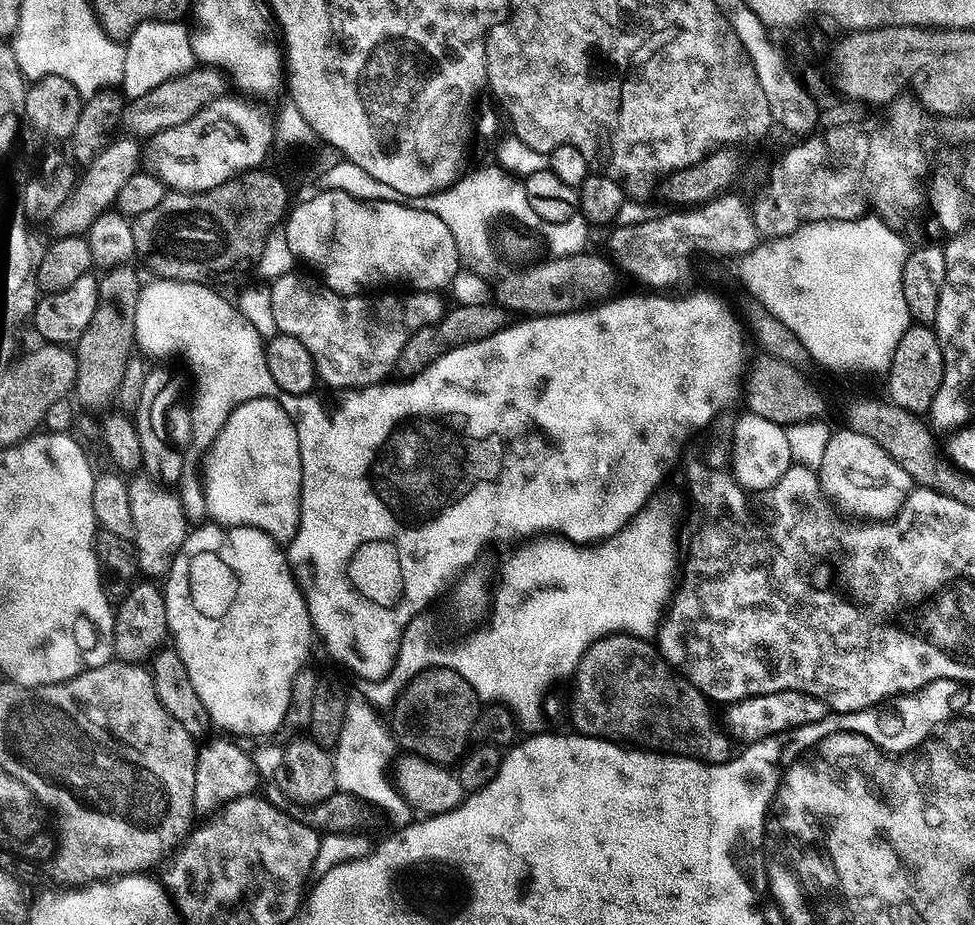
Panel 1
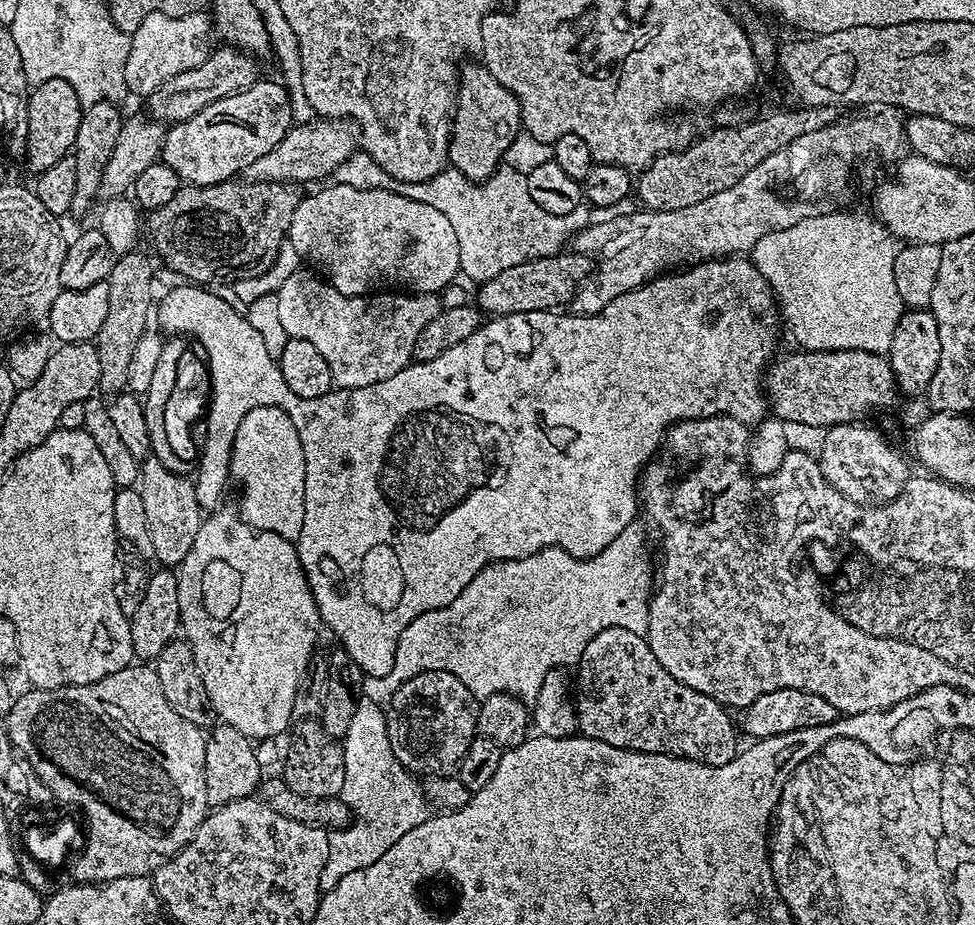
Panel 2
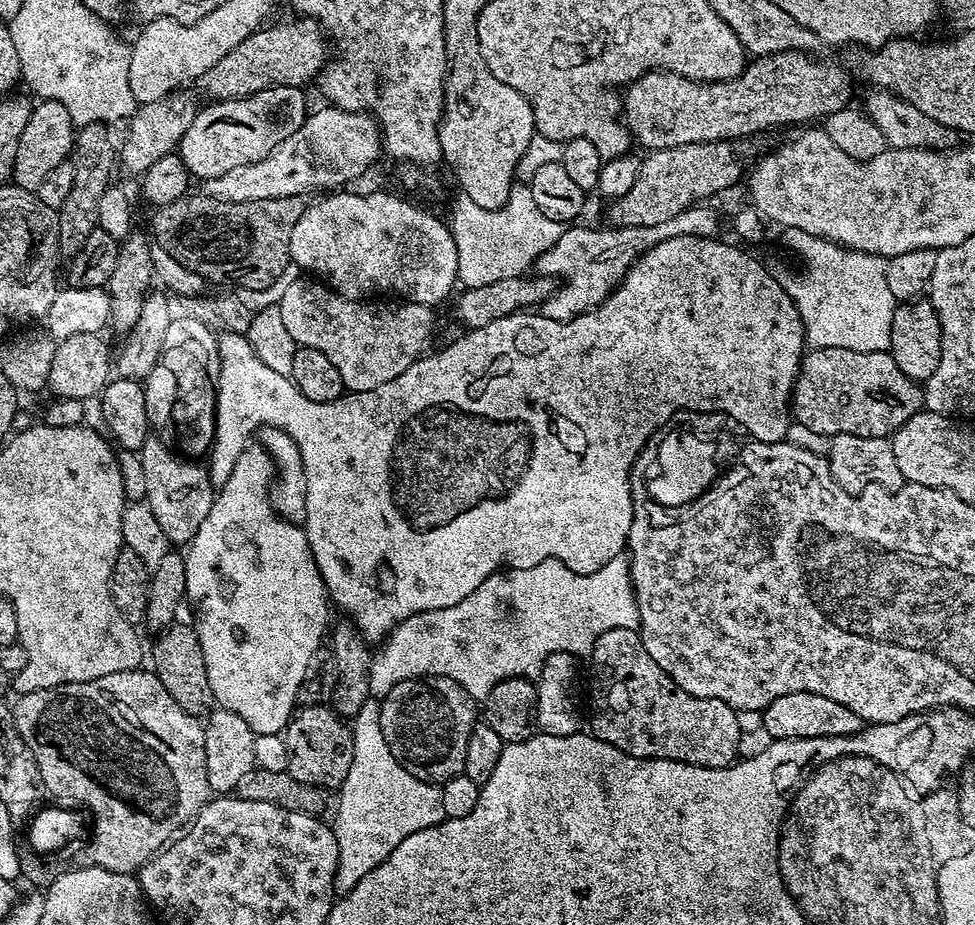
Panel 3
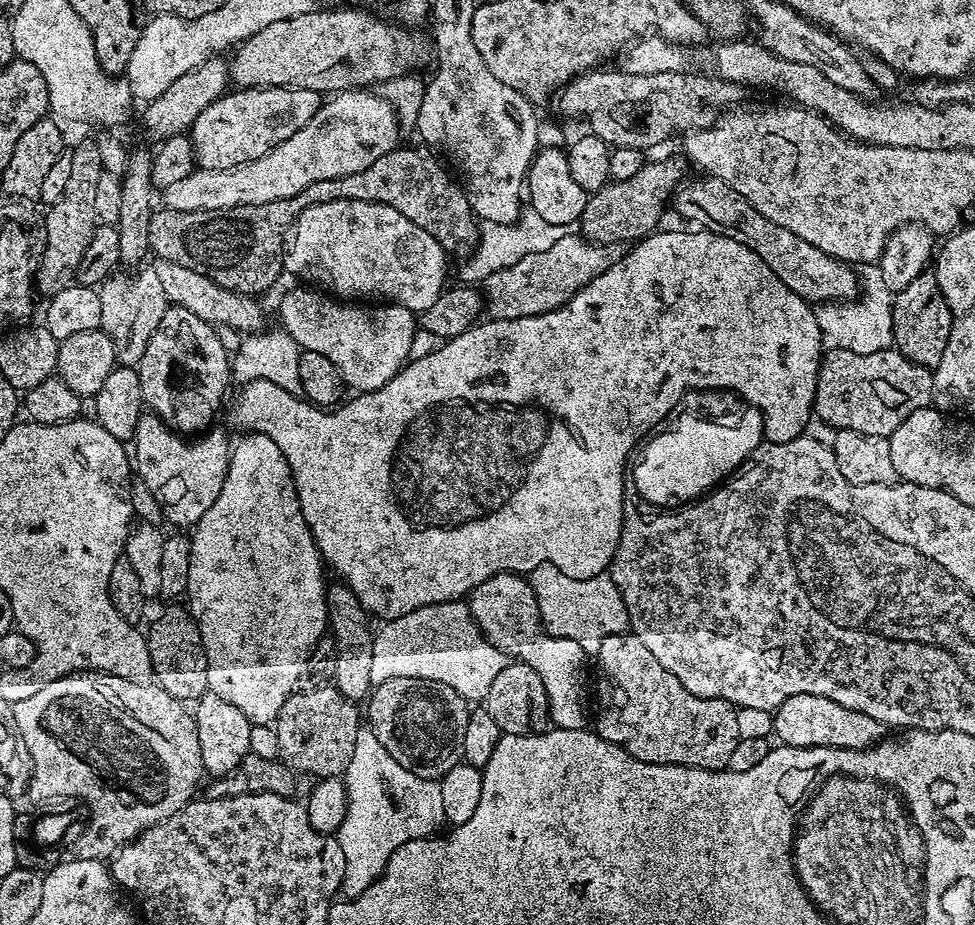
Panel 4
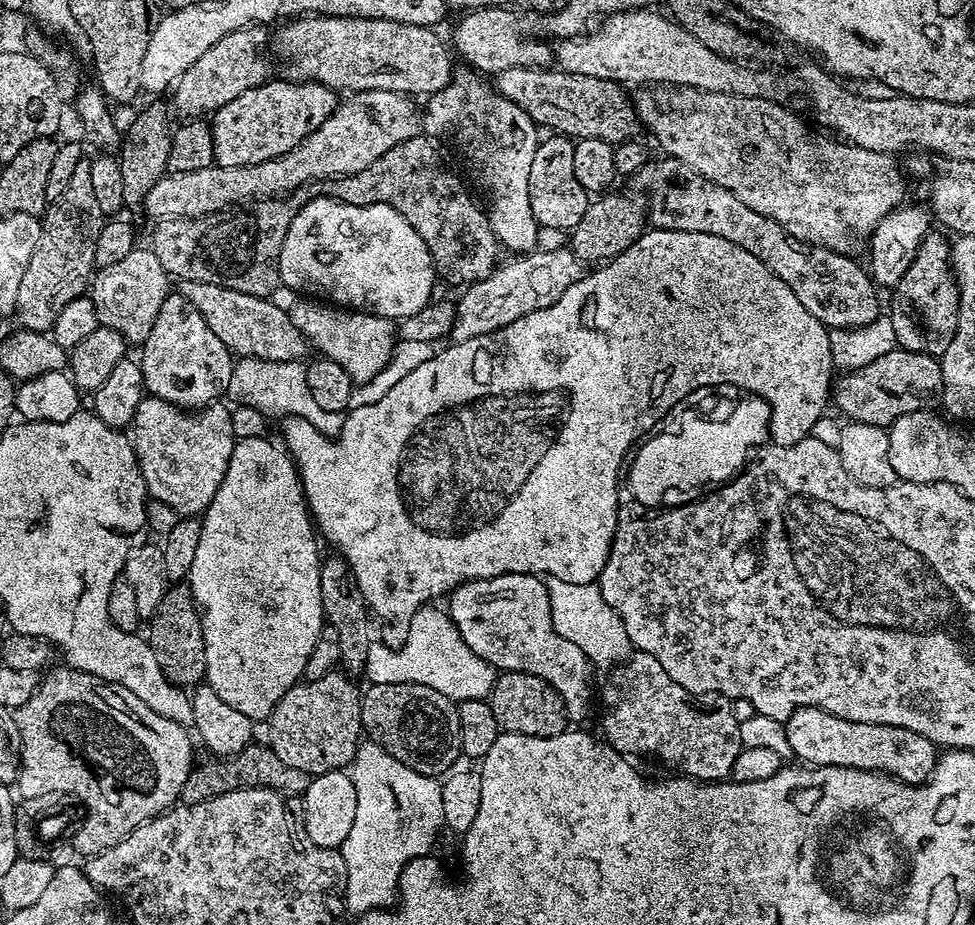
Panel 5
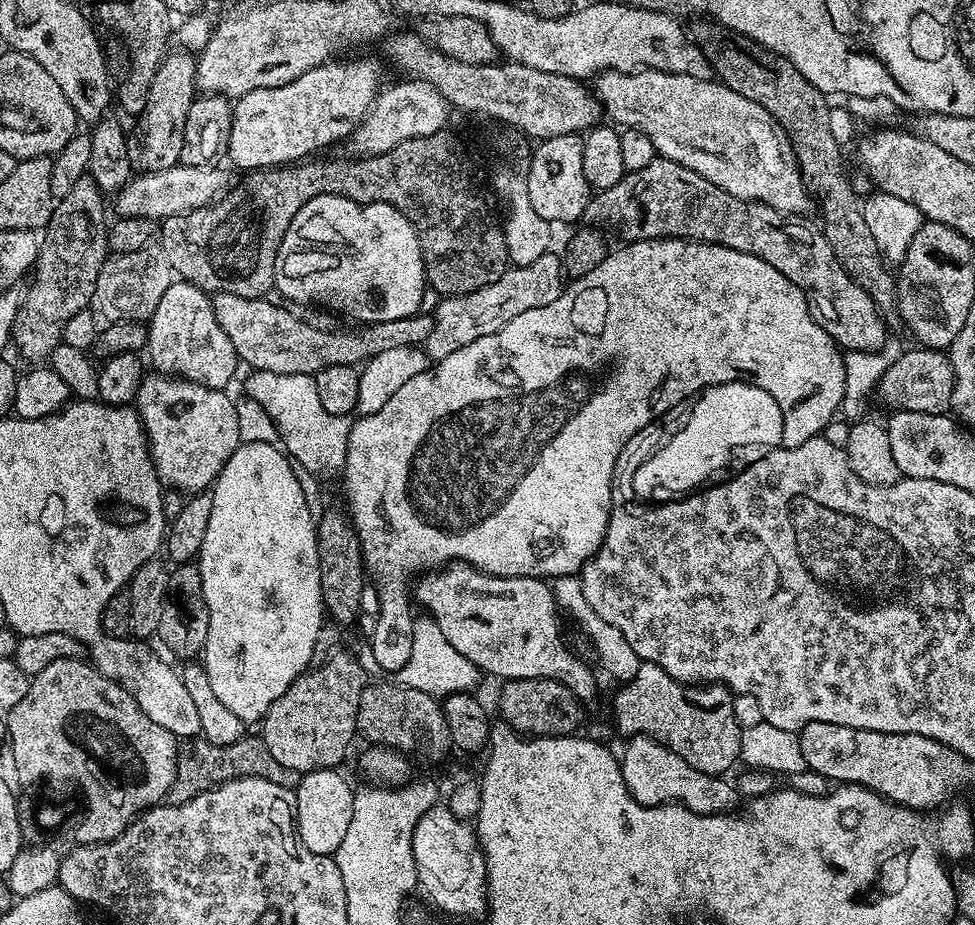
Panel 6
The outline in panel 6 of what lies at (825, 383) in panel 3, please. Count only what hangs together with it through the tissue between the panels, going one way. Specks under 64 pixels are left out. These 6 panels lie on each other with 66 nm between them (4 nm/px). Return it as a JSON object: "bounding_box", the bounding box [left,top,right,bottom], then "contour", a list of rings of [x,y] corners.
{"bounding_box":[875,346,956,416],"contour":[[[916,346],[913,349],[913,352],[905,351],[900,355],[894,366],[890,366],[886,374],[882,374],[875,387],[875,399],[880,399],[888,410],[943,416],[952,407],[952,395],[956,385],[951,359],[938,348]]]}

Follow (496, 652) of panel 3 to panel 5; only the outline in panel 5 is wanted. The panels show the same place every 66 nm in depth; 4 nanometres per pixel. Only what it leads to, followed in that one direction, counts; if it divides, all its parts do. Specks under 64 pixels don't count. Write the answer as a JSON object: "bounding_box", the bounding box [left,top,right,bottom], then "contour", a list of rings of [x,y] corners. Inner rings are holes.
{"bounding_box":[364,576,633,702],"contour":[[[548,576],[548,594],[554,630],[566,638],[566,642],[574,642],[578,650],[589,656],[593,665],[600,664],[605,670],[628,659],[633,646],[628,640],[626,626],[622,618],[602,598],[599,587],[595,583],[575,584],[562,582],[562,578]],[[425,606],[417,608],[411,619],[410,632],[401,648],[390,649],[383,642],[373,642],[368,651],[364,667],[372,684],[421,684],[446,694],[446,698],[457,702],[477,699],[476,672],[480,672],[481,697],[492,694],[492,687],[498,675],[497,669],[478,658],[462,640],[462,634],[443,607]]]}

